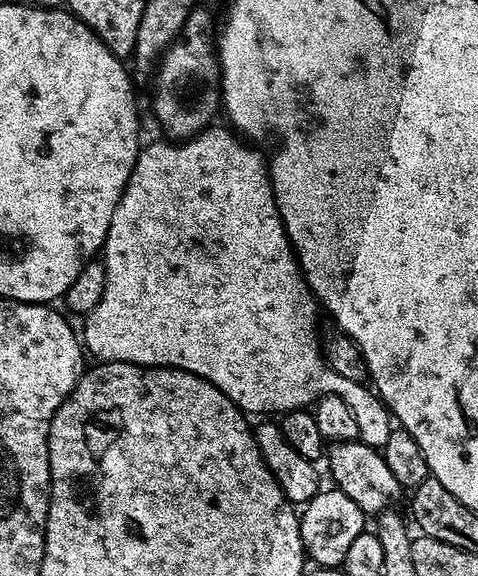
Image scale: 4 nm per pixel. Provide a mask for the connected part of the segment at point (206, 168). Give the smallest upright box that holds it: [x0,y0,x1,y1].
[82,127,394,450]

